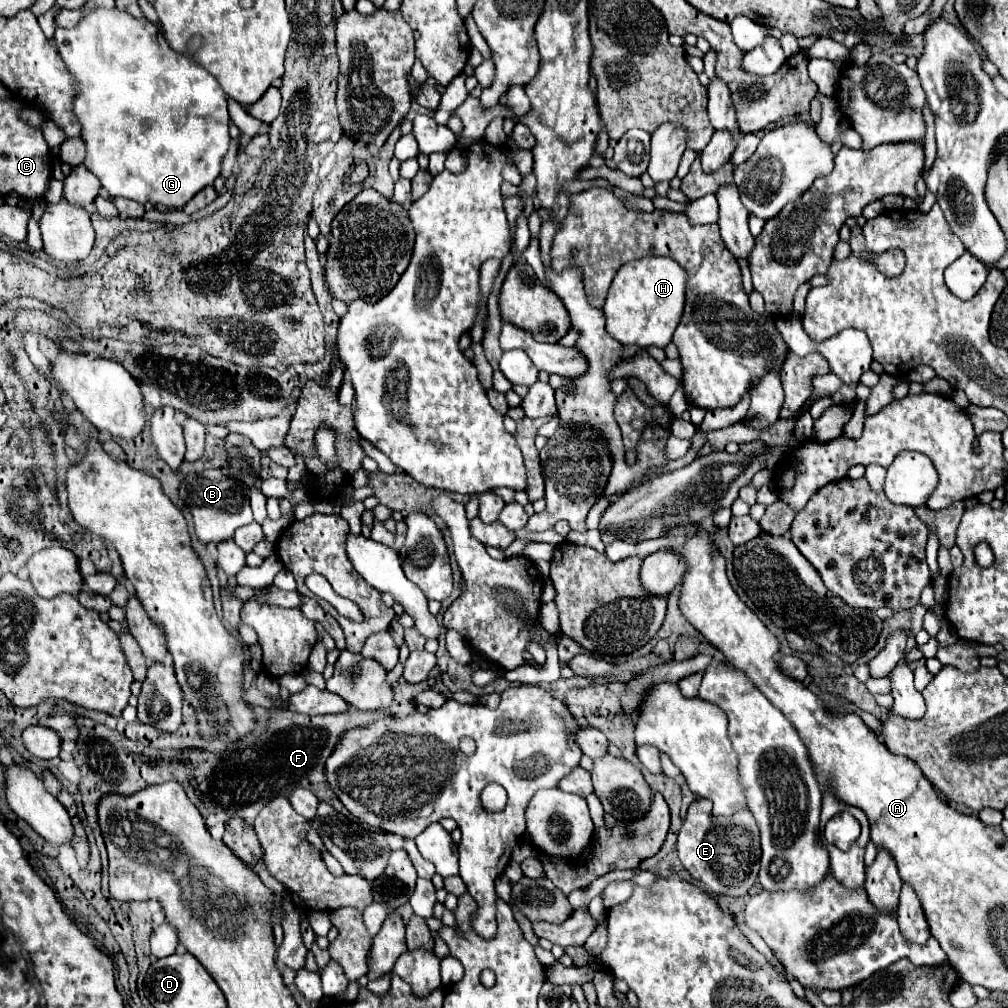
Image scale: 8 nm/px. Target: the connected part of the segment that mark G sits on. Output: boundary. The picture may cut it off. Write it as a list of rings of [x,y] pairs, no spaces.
[[[97,8],[89,14],[83,16],[83,20],[71,28],[57,28],[55,32],[55,42],[57,42],[57,52],[61,54],[63,62],[67,64],[71,76],[75,78],[75,114],[81,122],[81,138],[87,144],[87,156],[85,156],[85,166],[101,180],[101,186],[115,198],[123,196],[123,198],[131,198],[135,202],[141,204],[153,204],[153,206],[165,206],[165,208],[183,208],[199,190],[203,190],[205,186],[211,186],[213,180],[219,176],[221,172],[221,162],[223,156],[227,154],[229,148],[229,114],[227,114],[227,98],[219,86],[219,82],[207,72],[203,70],[197,62],[193,62],[191,56],[181,56],[175,50],[171,50],[171,46],[167,44],[163,30],[159,24],[151,24],[149,20],[137,20],[127,12],[121,12],[117,8],[113,10],[105,10],[105,8]]]

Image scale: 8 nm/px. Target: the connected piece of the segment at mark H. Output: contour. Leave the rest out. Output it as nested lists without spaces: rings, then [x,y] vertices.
[[[647,256],[623,264],[609,288],[603,312],[607,318],[607,332],[623,346],[665,348],[679,326],[685,304],[687,272],[671,258]]]

